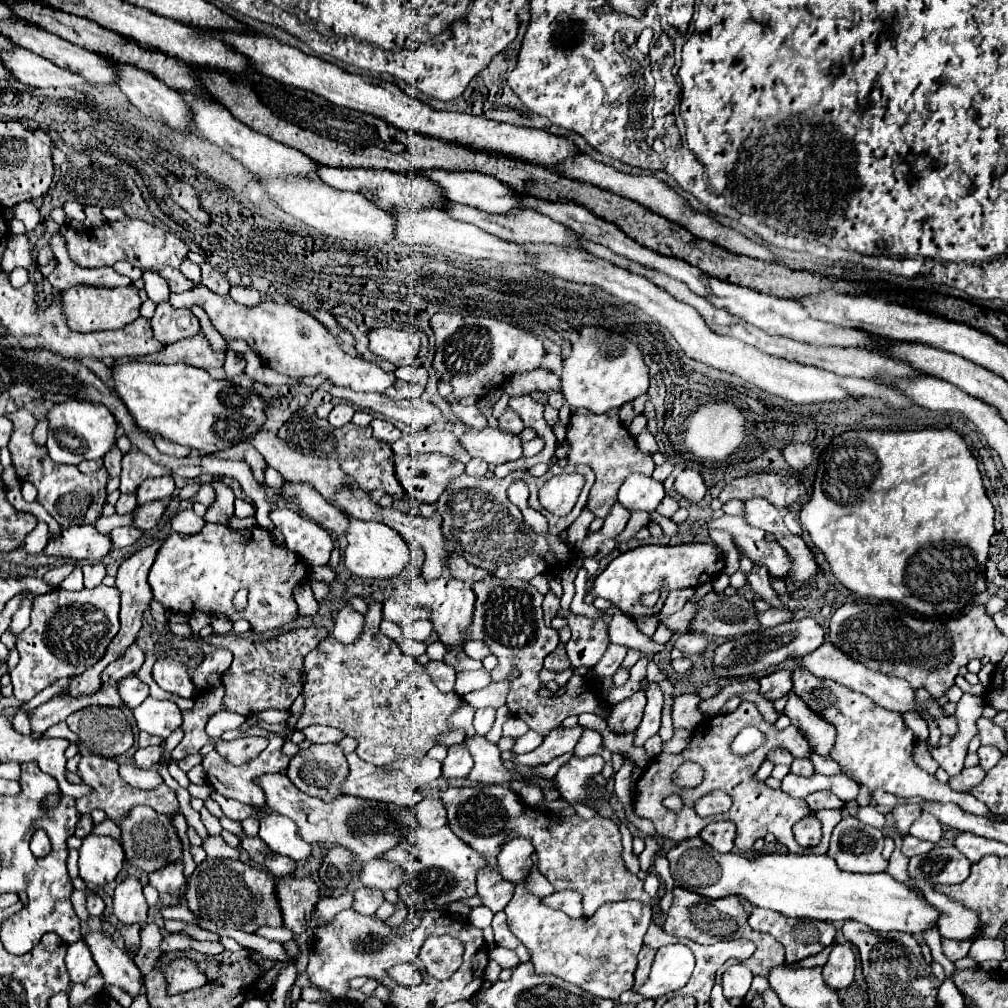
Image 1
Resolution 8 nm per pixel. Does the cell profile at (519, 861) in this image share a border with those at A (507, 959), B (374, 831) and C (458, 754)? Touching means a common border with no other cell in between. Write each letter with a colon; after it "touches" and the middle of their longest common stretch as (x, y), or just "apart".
A: apart
B: apart
C: apart

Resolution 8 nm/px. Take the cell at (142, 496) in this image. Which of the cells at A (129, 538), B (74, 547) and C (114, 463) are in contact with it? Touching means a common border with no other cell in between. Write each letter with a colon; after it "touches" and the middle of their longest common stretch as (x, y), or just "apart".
A: apart
B: apart
C: apart

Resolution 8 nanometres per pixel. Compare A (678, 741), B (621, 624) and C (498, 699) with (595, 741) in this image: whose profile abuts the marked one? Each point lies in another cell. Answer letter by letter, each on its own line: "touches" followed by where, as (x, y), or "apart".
A: apart
B: apart
C: apart

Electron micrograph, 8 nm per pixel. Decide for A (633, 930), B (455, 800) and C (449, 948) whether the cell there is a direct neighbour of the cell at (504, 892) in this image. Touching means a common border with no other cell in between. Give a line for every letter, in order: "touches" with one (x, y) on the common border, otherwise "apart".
A: touches (510, 898)
B: touches (487, 871)
C: apart

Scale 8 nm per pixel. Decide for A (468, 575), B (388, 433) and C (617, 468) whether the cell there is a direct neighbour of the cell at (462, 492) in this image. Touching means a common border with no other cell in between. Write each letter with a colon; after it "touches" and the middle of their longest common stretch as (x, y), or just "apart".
A: touches (471, 563)
B: apart
C: touches (594, 478)

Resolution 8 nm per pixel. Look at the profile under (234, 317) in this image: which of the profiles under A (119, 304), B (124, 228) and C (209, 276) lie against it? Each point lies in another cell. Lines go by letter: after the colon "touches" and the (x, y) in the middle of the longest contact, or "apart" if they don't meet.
A: apart
B: touches (182, 291)
C: touches (211, 290)

